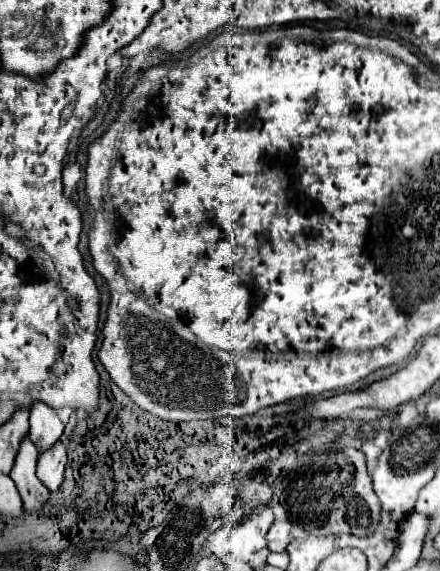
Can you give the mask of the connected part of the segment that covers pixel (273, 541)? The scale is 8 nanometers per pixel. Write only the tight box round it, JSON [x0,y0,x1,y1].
[266,521,292,553]

